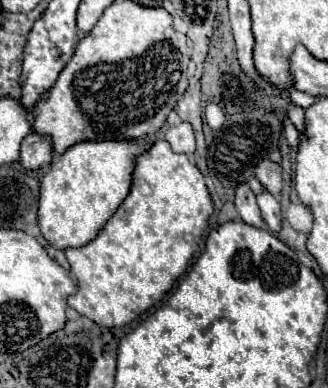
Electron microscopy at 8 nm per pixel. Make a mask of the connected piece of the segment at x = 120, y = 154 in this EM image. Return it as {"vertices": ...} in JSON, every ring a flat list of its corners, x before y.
{"vertices":[[82,141,60,155,40,181,36,221,44,241,62,251,92,241,128,195,134,159,148,147,140,141]]}

